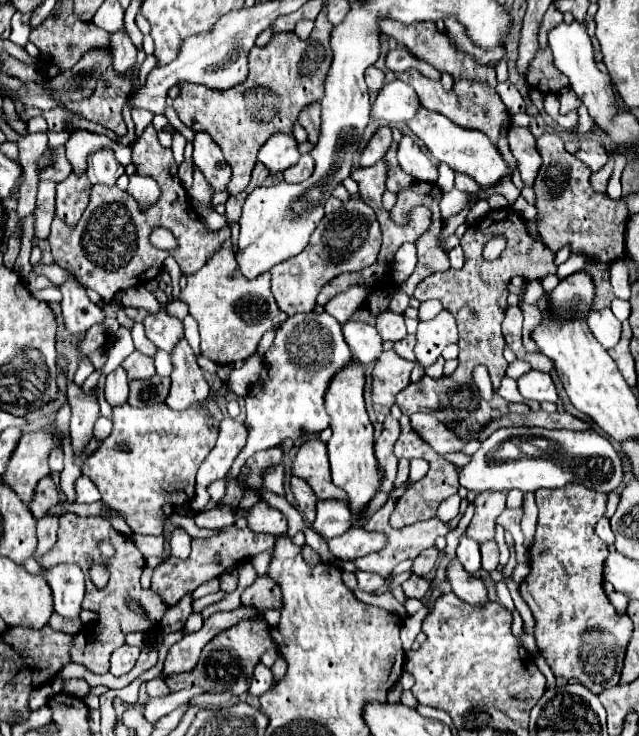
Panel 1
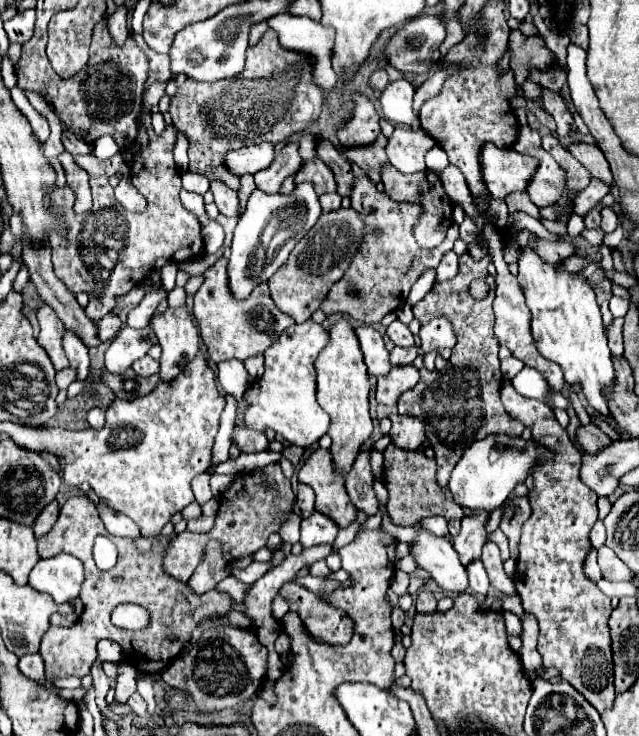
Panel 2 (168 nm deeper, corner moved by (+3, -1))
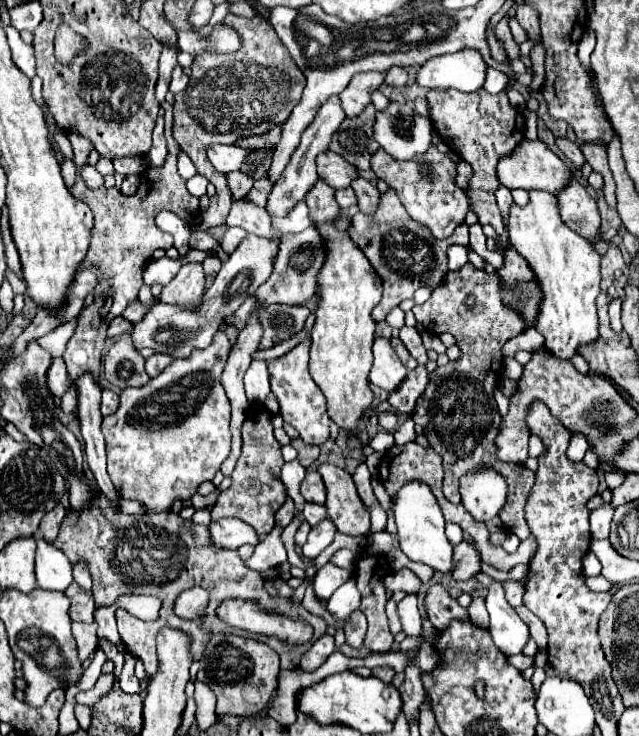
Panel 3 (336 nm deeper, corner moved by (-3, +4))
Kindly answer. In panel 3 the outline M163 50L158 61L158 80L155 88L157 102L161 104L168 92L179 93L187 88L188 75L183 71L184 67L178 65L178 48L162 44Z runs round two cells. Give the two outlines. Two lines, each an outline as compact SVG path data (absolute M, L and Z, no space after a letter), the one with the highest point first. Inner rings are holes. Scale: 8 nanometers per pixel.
M162 44L163 50L158 61L158 80L155 88L157 102L161 104L165 100L165 94L169 92L169 86L172 80L172 71L178 64L178 48Z
M178 64L173 68L172 80L169 86L169 92L173 93L173 96L187 88L188 75L184 73L183 69L184 67L181 67L181 65Z

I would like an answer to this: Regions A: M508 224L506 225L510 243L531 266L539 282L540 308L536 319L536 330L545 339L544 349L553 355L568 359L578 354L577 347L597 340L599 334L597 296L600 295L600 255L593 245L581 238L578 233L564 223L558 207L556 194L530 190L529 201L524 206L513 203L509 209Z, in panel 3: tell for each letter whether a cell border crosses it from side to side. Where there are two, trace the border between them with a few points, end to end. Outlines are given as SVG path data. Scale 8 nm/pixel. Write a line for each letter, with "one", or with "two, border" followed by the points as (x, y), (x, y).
A: one

